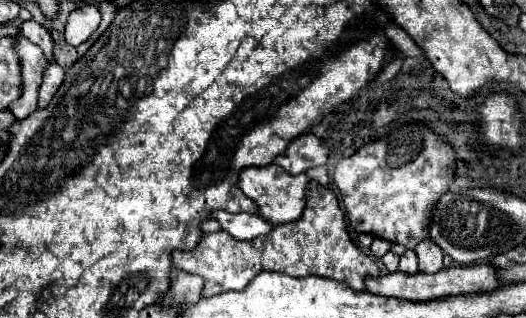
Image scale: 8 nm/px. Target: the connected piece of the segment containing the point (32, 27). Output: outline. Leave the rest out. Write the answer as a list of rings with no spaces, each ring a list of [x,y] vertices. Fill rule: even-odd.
[[[34,19],[24,21],[22,27],[20,27],[20,35],[30,39],[32,43],[36,43],[44,51],[44,55],[52,61],[52,47],[54,47],[54,43],[52,43],[52,37],[50,37],[50,33],[48,33],[48,29],[44,25],[36,23]]]

